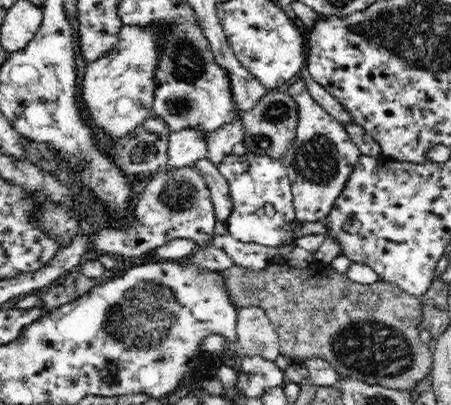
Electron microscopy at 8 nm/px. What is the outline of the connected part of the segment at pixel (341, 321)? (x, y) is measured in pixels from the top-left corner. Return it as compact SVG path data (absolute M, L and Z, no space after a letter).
M313 259L313 262L305 268L291 267L284 262L277 263L275 265L269 265L262 269L247 269L239 265L234 265L231 270L227 269L225 272L226 288L231 296L231 303L238 308L245 306L258 306L266 310L266 313L270 316L270 321L274 324L278 337L281 339L280 349L285 357L292 359L293 361L305 361L311 356L315 356L319 359L323 359L329 365L335 367L340 376L349 377L353 380L360 380L365 384L379 385L385 388L397 388L407 389L416 388L417 384L421 380L425 380L429 376L429 372L432 372L432 347L428 343L424 343L419 339L419 333L425 329L423 325L423 305L419 298L403 291L396 284L380 280L374 284L361 284L353 282L347 277L346 274L337 274L331 269L331 265L327 266L323 264L323 261L319 262L319 259Z

